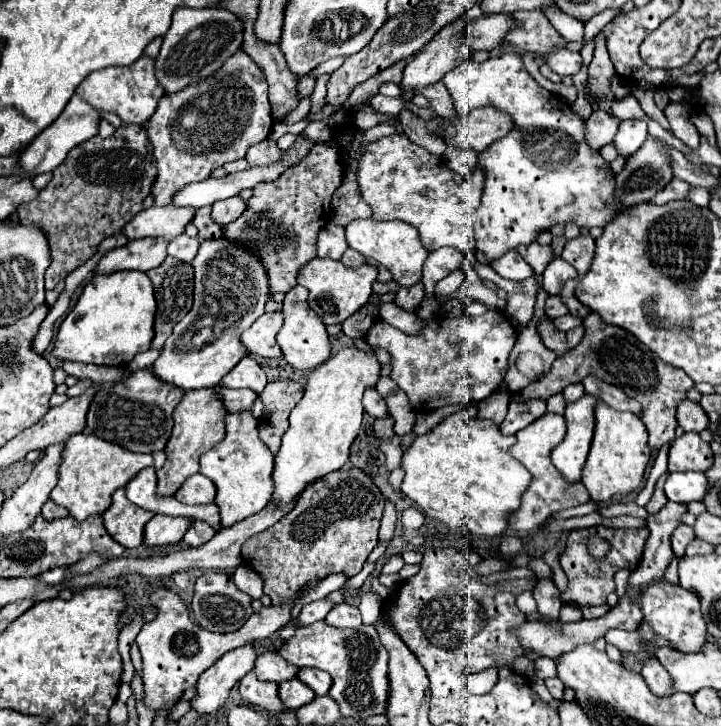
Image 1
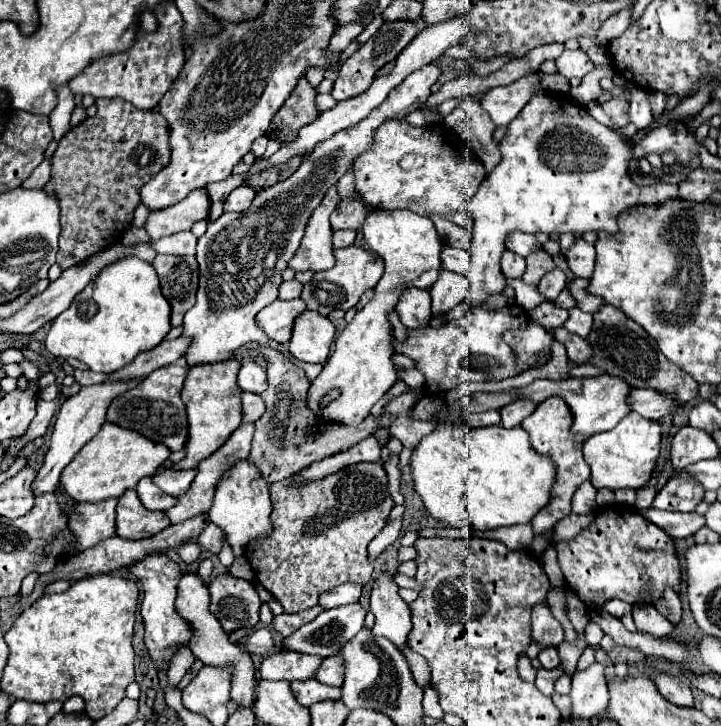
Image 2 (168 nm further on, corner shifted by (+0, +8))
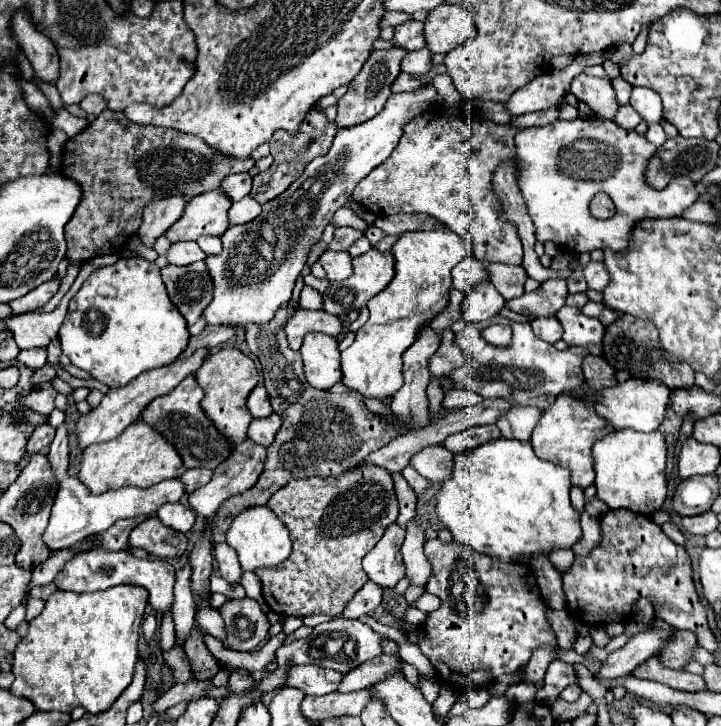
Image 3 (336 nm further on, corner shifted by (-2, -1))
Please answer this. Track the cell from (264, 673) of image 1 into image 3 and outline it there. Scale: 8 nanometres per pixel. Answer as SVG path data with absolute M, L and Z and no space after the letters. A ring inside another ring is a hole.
M296 665L288 671L286 679L288 687L296 687L306 695L326 695L336 691L336 683L340 683L340 673L324 667Z

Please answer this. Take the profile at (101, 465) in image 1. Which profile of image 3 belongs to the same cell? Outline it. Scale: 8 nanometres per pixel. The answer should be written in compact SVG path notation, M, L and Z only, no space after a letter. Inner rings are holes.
M134 421L116 439L84 449L78 469L78 479L90 489L92 495L98 495L108 489L120 489L120 487L148 489L164 479L180 477L184 471L186 467L180 455L176 455L176 449L162 435L156 435L156 431L152 431L146 423Z

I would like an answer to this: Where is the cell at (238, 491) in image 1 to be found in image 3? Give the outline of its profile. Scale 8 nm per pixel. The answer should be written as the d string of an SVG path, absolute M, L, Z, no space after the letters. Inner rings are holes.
M266 505L248 507L240 515L236 515L226 531L226 543L238 553L238 561L244 571L254 571L258 567L272 567L276 563L282 563L292 551L286 525Z

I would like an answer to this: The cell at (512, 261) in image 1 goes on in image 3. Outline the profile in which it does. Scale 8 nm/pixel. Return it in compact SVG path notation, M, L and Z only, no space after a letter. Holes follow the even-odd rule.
M490 263L488 271L490 271L492 283L496 283L496 289L504 299L520 297L524 293L524 281L528 275L520 265Z

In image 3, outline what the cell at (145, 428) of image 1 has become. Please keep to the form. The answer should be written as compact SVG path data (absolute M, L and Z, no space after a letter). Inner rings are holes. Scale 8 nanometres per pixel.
M188 375L170 393L160 395L154 401L150 401L140 415L140 421L150 425L152 429L156 429L168 443L174 445L186 467L214 469L218 463L222 463L232 453L232 447L218 431L212 429L208 419L204 419L204 413L200 411L200 405L198 405L200 399L202 399L200 385L196 383L194 375Z

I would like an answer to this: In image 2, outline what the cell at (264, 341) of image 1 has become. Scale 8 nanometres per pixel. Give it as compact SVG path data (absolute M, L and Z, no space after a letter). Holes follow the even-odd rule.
M278 298L270 306L266 306L256 318L268 338L286 346L290 342L294 318L298 318L298 314L302 312L306 312L306 302L302 302L302 298L294 298L294 300Z

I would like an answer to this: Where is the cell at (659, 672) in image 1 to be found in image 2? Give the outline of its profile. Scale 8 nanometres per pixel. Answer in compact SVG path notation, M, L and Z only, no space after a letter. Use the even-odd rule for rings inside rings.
M656 674L654 682L660 690L660 694L672 702L678 704L682 708L692 708L694 706L694 696L692 690L678 678L678 676L670 676L670 674Z

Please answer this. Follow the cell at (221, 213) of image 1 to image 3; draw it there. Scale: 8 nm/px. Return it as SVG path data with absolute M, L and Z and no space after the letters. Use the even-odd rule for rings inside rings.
M244 197L236 203L232 203L230 211L228 211L228 219L230 225L240 225L240 223L248 223L252 219L256 219L262 213L260 203L256 203L252 197Z

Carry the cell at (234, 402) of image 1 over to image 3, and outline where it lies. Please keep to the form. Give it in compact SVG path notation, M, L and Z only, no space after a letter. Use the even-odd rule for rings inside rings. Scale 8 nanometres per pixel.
M274 413L262 419L252 419L248 427L248 439L266 447L266 443L272 443L278 429L280 429L280 417L276 417Z

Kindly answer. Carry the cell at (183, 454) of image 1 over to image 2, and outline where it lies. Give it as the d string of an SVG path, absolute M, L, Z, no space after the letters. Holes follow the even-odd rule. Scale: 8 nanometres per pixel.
M228 358L226 362L214 364L198 364L190 368L190 374L182 388L182 400L188 410L190 436L186 444L186 458L176 464L176 468L196 468L202 460L206 460L212 452L216 452L230 434L242 424L242 390L236 384L238 376L238 360Z

